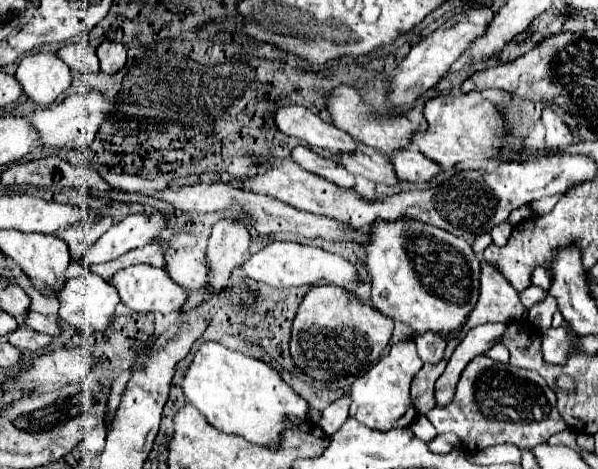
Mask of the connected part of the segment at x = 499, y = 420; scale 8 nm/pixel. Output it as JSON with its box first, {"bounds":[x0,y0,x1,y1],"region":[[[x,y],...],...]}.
{"bounds":[427,355,567,451],"region":[[[479,355],[463,369],[453,401],[447,407],[433,407],[427,413],[427,419],[433,423],[437,433],[459,435],[465,443],[465,451],[479,451],[479,449],[499,445],[499,443],[513,443],[519,449],[525,449],[525,447],[547,441],[553,433],[559,433],[567,427],[567,423],[557,413],[555,399],[557,399],[555,391],[539,375],[535,373],[533,375],[513,375],[507,365],[501,365],[485,355]]]}

